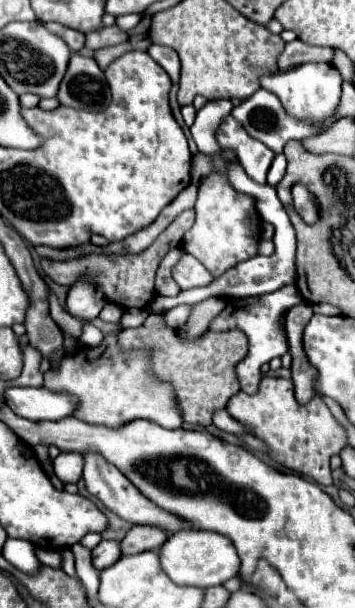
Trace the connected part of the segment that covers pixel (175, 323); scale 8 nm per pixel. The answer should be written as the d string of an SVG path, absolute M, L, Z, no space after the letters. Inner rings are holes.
M177 305L177 307L169 309L167 313L163 313L163 321L165 321L167 327L177 329L177 327L181 327L181 325L187 321L189 311L191 311L191 305L189 305L189 307L187 307L187 305Z

